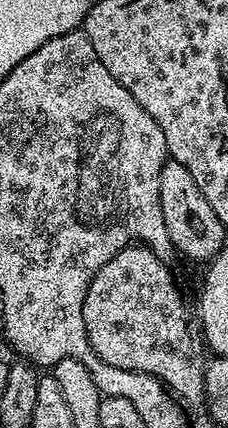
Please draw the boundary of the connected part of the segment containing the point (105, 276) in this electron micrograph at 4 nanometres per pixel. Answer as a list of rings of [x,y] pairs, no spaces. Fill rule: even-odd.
[[[133,244],[127,246],[124,250],[120,250],[110,260],[106,260],[106,264],[102,264],[102,268],[94,276],[94,280],[86,292],[86,300],[82,304],[82,320],[86,324],[86,336],[90,340],[94,352],[102,360],[106,360],[106,364],[110,364],[119,370],[141,370],[143,374],[154,376],[168,387],[172,397],[177,402],[188,408],[191,408],[191,406],[199,407],[204,401],[204,368],[206,365],[206,357],[204,358],[204,354],[206,355],[206,343],[201,331],[194,325],[193,307],[192,310],[188,307],[188,302],[184,299],[184,294],[180,291],[180,286],[176,283],[175,276],[168,269],[170,269],[169,263],[163,262],[148,246]]]

